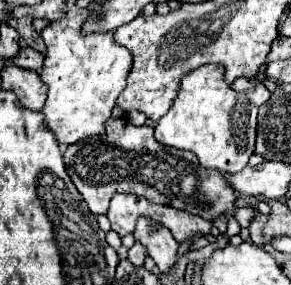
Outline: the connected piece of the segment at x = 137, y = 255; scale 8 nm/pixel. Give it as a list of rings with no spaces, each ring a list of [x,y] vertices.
[[[136,242],[132,248],[128,250],[128,259],[135,266],[143,266],[148,253],[142,244]]]

